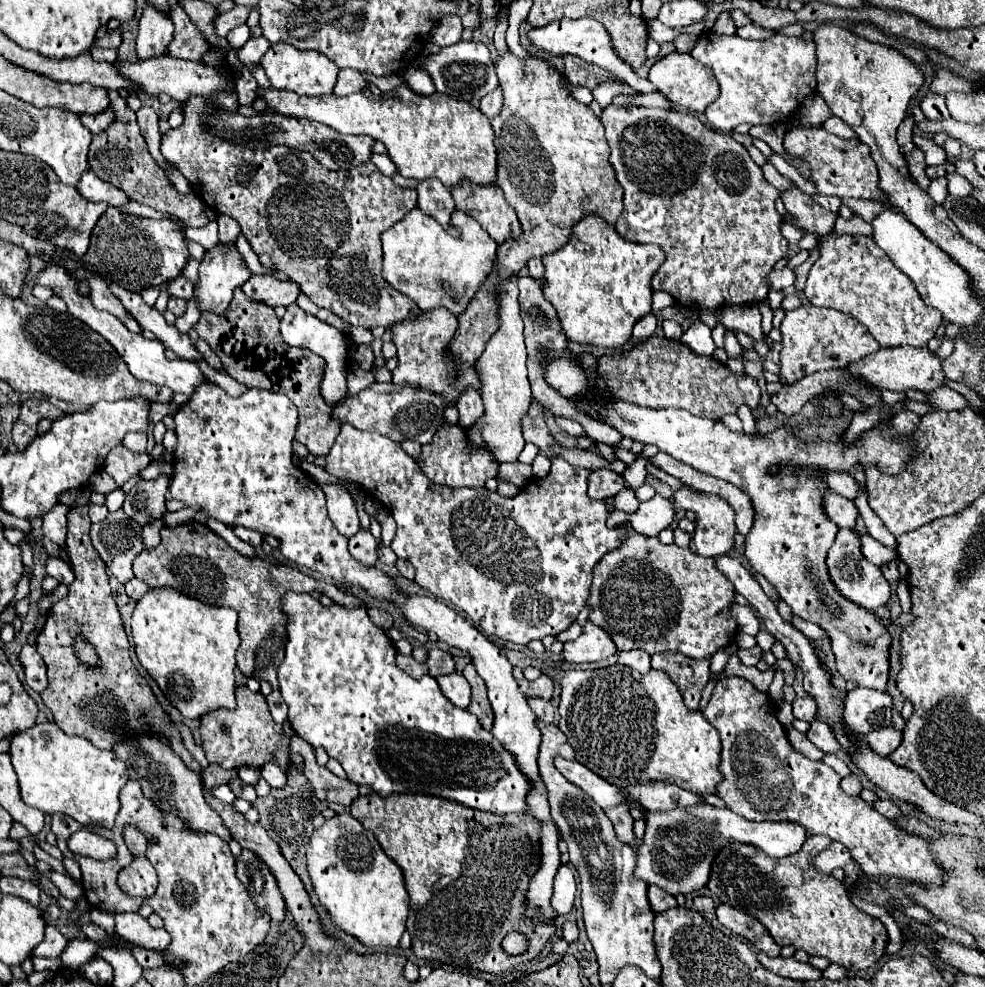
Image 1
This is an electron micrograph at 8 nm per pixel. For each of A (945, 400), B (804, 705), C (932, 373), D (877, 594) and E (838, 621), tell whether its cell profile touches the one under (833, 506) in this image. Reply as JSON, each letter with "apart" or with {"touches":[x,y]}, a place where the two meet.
{"A":"apart","B":"apart","C":"apart","D":{"touches":[846,527]},"E":{"touches":[826,511]}}

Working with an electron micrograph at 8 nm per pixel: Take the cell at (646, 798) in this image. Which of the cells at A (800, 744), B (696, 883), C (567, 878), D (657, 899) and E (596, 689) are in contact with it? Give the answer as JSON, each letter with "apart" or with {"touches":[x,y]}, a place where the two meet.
{"A":"apart","B":{"touches":[674,808]},"C":"apart","D":"apart","E":{"touches":[680,786]}}

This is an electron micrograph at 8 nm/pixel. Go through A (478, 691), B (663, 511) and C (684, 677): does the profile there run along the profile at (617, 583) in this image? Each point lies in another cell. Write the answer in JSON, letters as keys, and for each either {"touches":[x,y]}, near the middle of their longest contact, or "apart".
{"A":"apart","B":{"touches":[641,533]},"C":{"touches":[682,653]}}

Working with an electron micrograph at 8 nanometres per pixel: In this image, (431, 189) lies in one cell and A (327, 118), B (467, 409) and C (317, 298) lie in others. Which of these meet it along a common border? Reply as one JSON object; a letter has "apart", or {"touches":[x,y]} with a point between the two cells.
{"A":{"touches":[436,179]},"B":"apart","C":{"touches":[417,196]}}

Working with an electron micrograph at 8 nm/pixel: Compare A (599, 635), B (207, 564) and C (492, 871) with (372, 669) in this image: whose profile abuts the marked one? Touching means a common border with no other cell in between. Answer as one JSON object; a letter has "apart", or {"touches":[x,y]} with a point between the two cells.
{"A":"apart","B":{"touches":[286,630]},"C":{"touches":[450,800]}}

